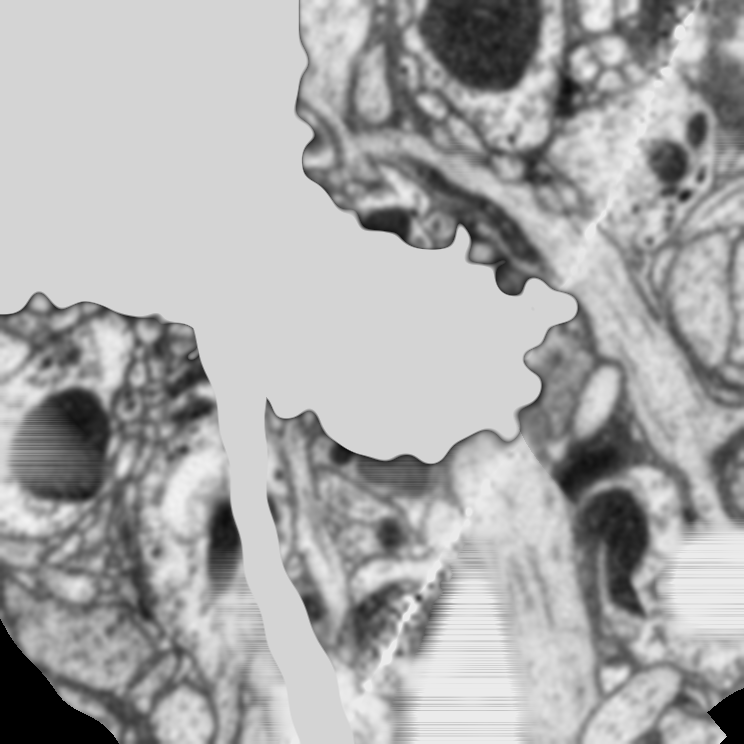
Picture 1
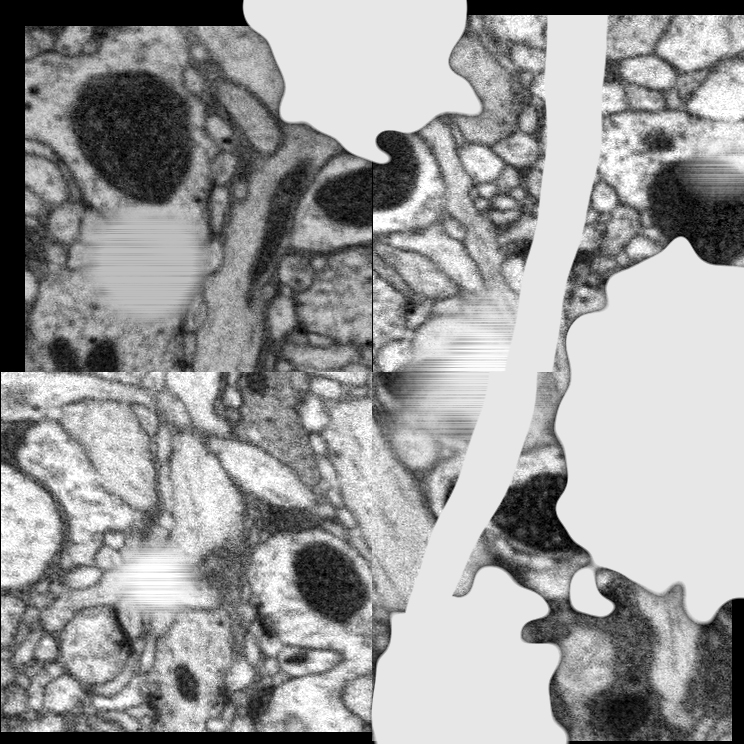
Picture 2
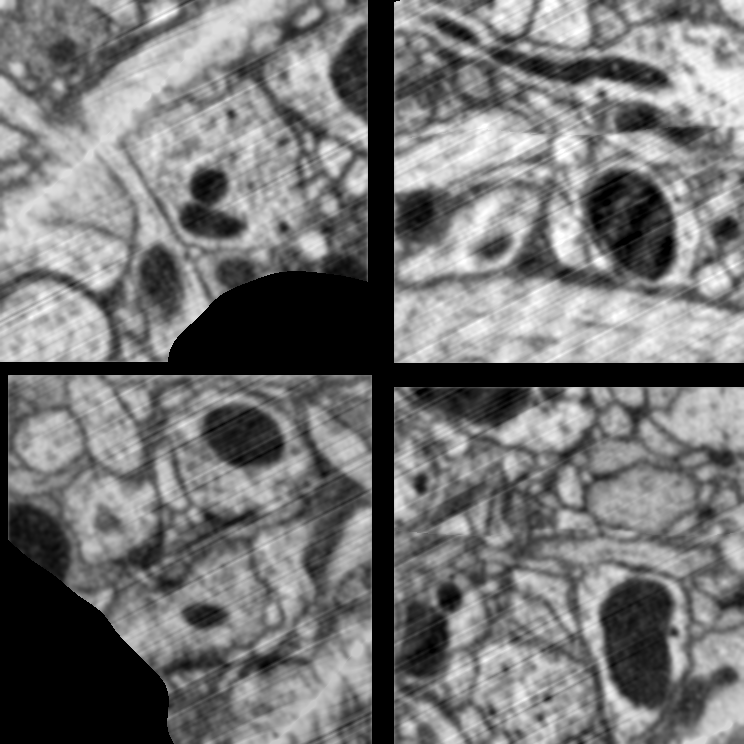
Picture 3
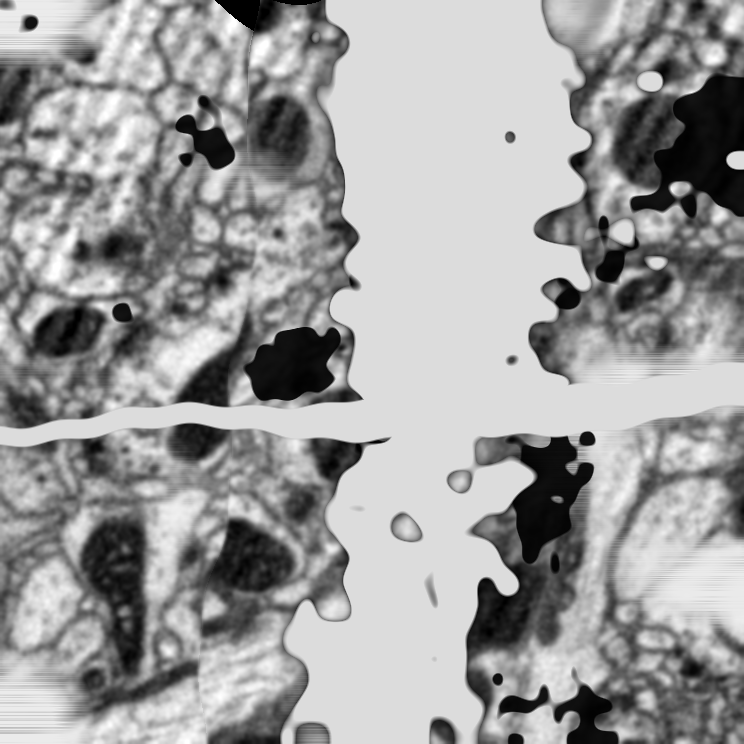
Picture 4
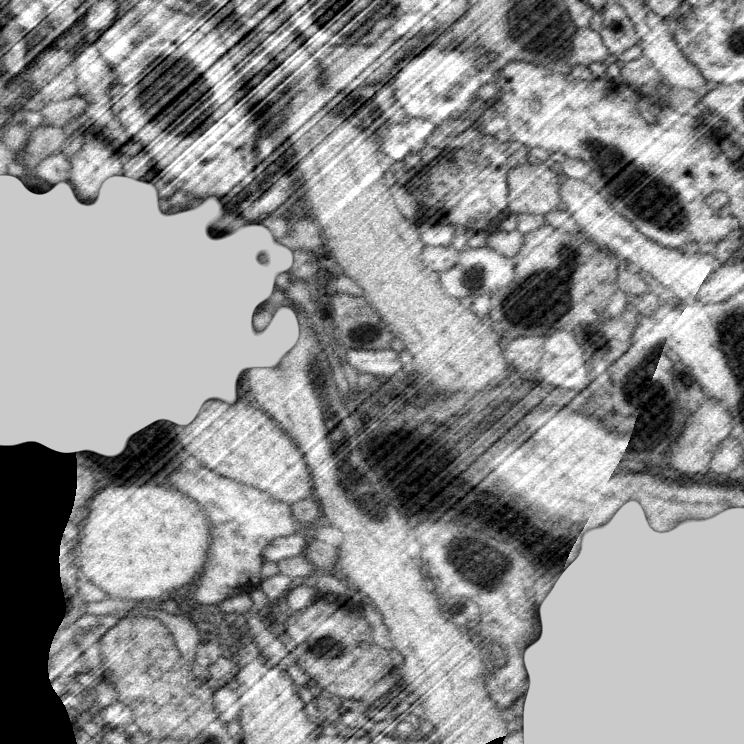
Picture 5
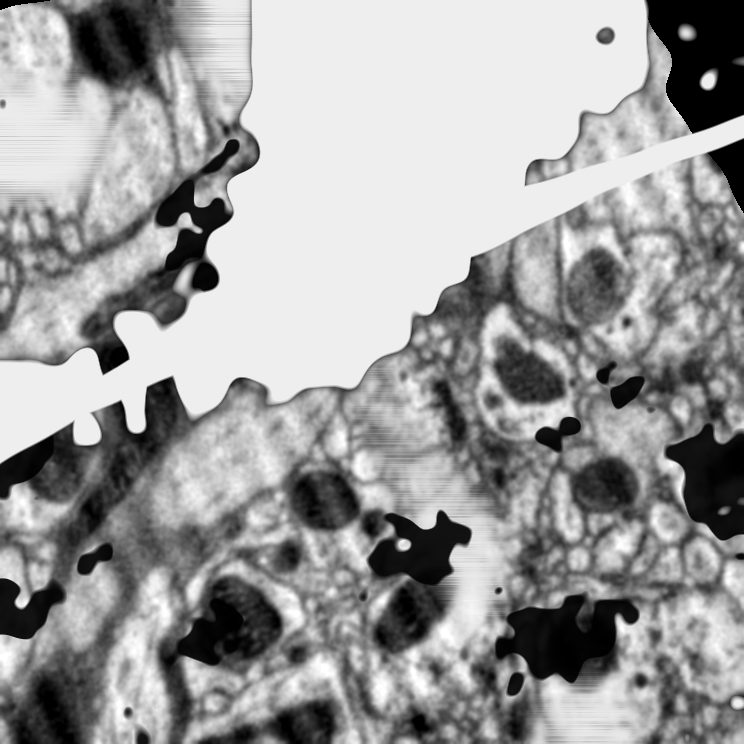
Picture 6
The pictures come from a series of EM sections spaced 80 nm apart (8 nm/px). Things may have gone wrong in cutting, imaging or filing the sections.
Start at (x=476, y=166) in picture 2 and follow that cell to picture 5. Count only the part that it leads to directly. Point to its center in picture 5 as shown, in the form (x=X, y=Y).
(x=587, y=47)

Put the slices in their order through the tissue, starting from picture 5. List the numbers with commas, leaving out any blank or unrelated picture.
5, 4, 6, 1, 2, 3

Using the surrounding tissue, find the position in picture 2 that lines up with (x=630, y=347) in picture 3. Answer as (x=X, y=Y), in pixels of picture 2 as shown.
(x=386, y=553)

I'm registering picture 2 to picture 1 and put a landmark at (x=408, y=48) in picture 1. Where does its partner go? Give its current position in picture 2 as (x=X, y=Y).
(x=210, y=111)

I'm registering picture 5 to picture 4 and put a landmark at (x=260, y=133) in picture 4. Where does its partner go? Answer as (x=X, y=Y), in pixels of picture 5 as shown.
(x=554, y=7)

